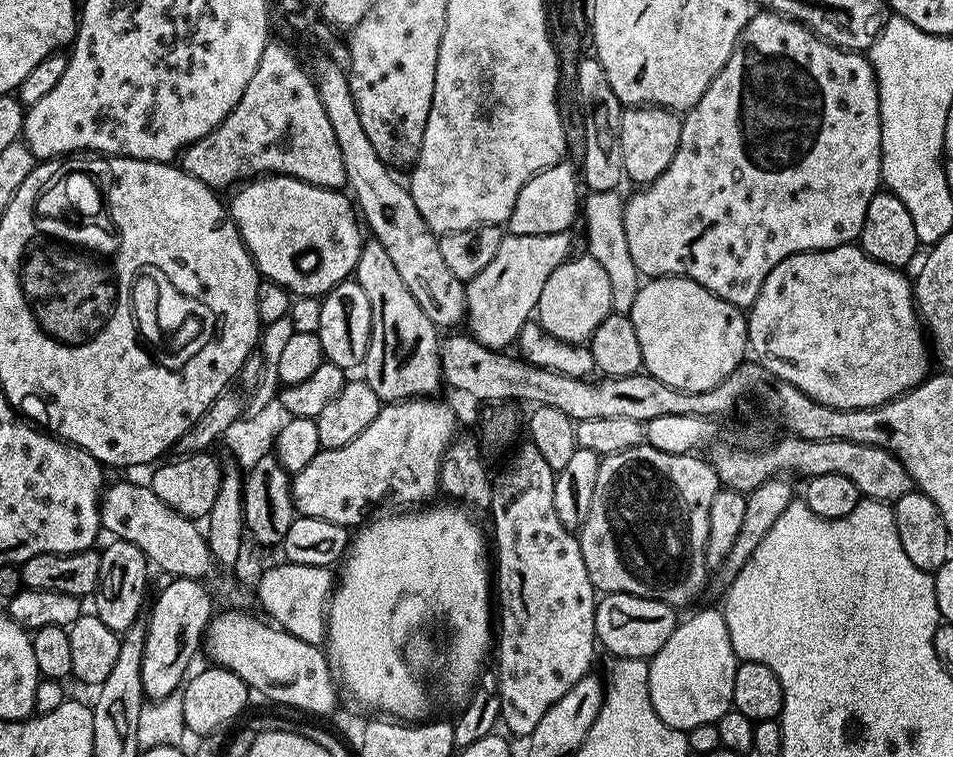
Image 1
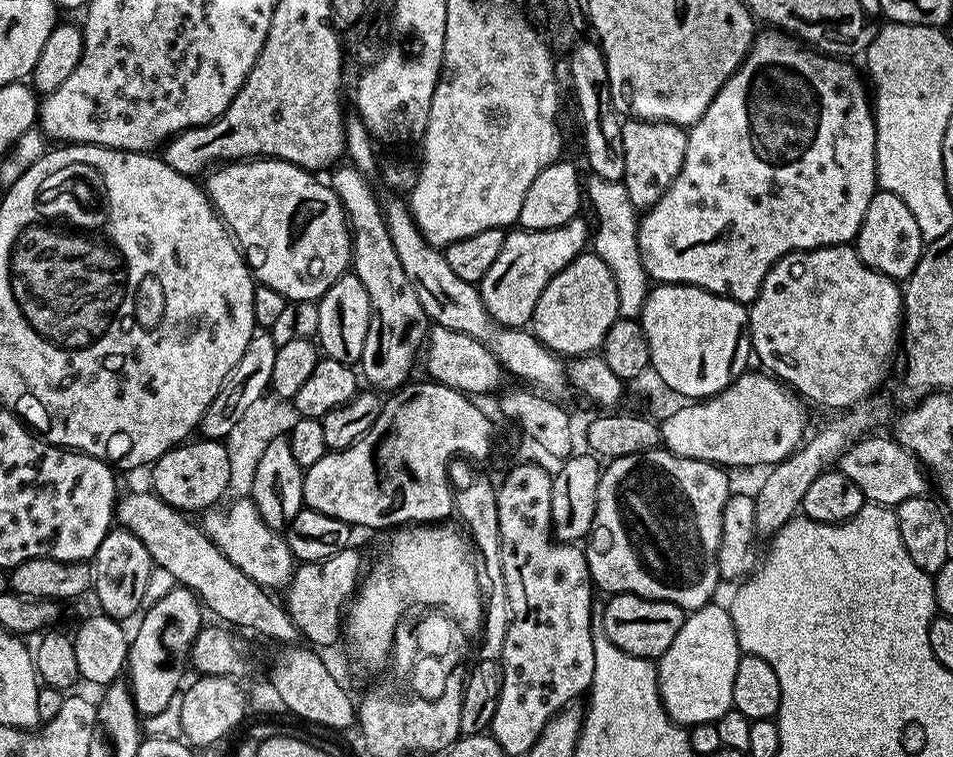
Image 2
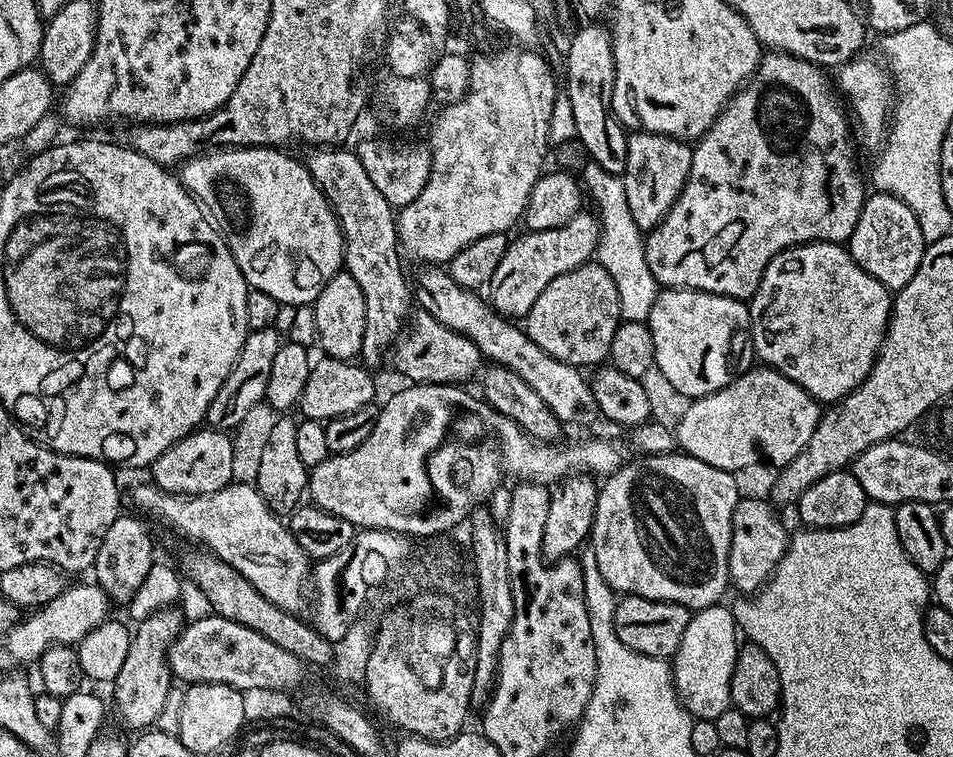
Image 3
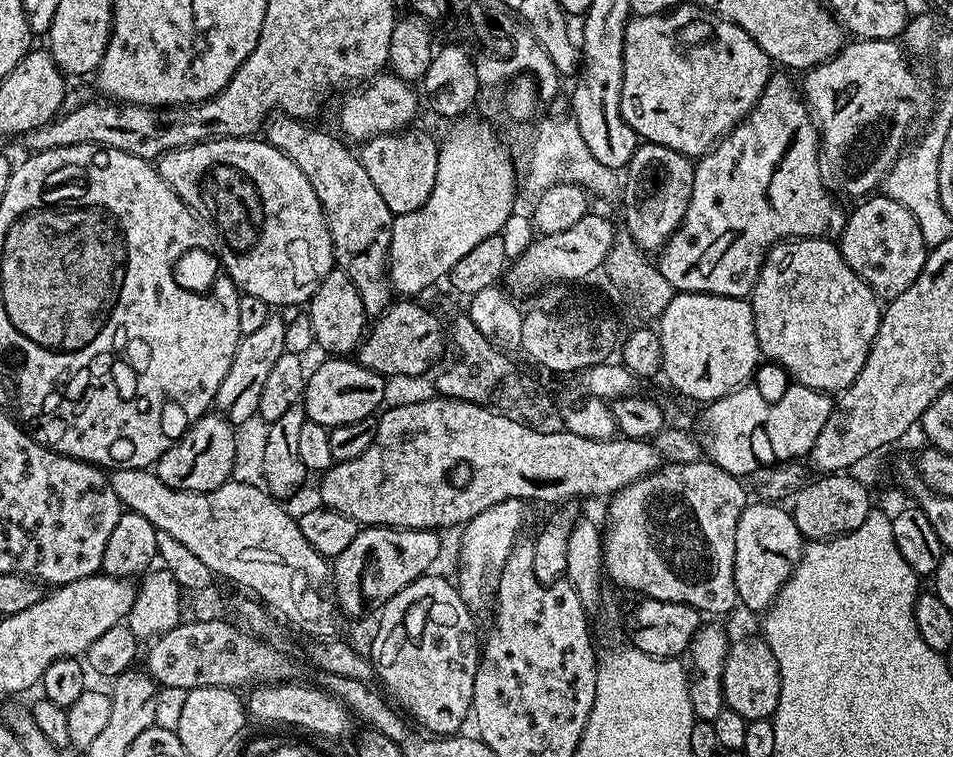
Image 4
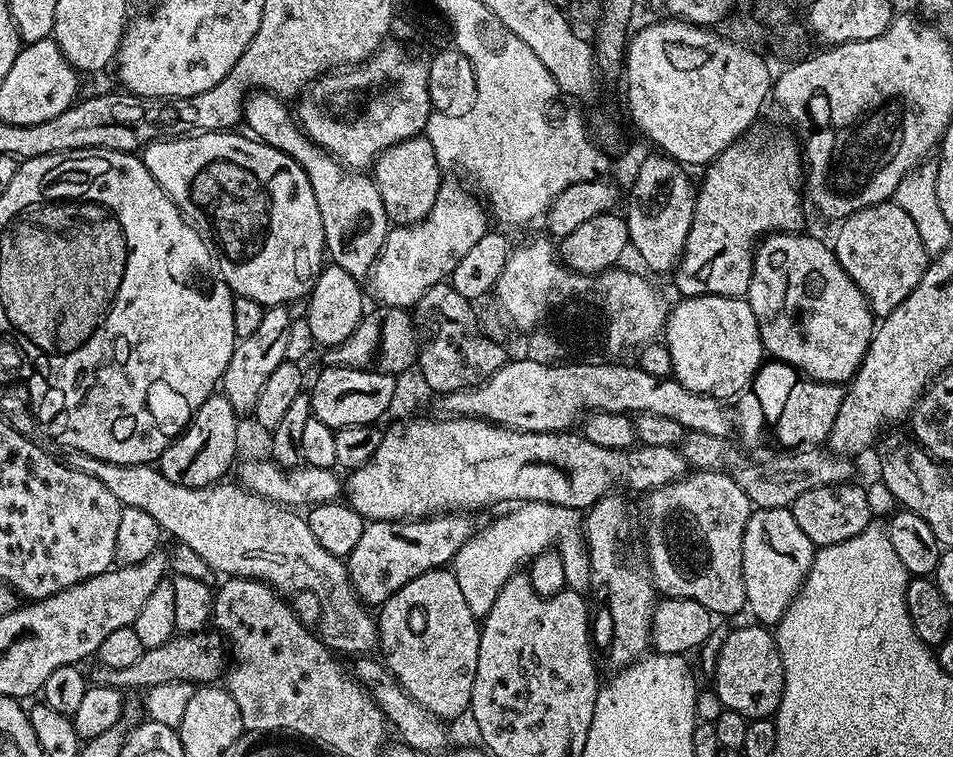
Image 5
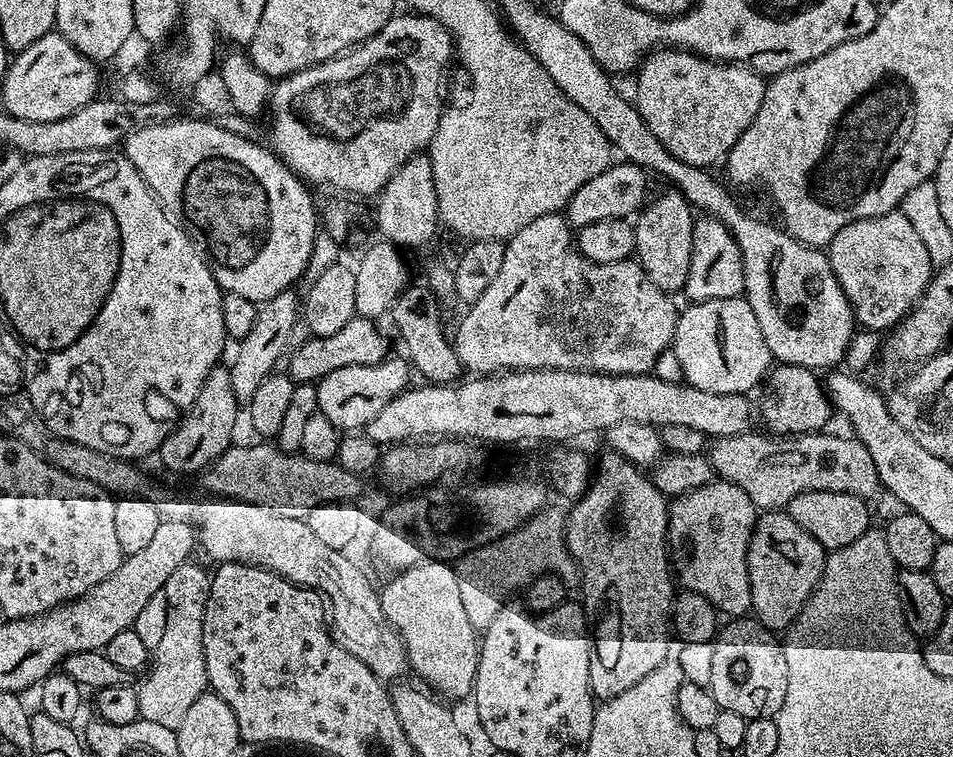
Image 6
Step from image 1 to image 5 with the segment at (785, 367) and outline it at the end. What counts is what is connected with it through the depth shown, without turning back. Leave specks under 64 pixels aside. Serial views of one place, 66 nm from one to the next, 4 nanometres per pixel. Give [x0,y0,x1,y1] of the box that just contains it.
[746,232,874,385]

